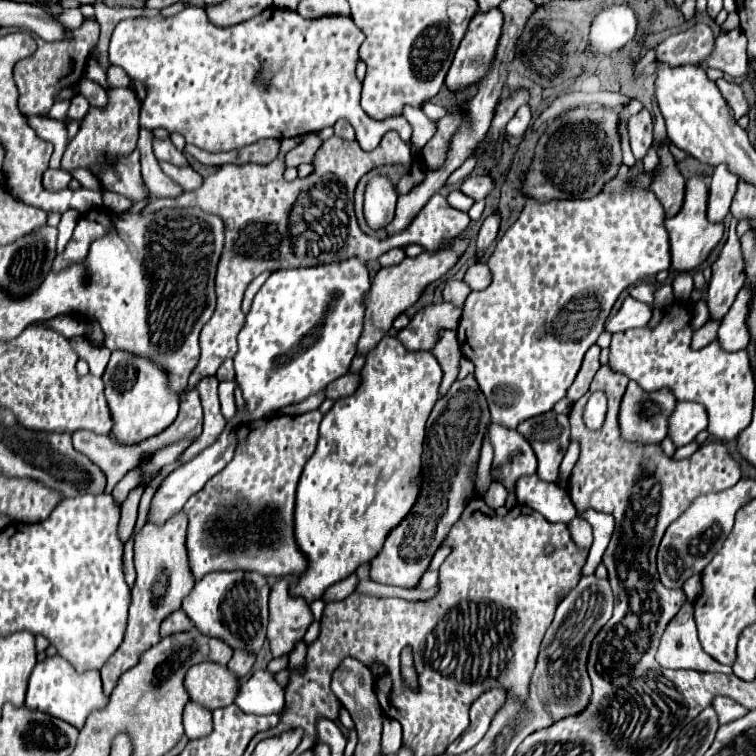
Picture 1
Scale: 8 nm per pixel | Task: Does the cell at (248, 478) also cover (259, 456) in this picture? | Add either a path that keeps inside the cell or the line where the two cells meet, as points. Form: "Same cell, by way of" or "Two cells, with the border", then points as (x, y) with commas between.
Same cell, by way of (255, 467)

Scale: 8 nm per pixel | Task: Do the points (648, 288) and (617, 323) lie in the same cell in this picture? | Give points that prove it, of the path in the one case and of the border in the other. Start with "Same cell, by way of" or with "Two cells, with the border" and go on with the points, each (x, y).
Two cells, with the border (630, 296), (634, 297), (634, 299), (638, 299), (638, 301), (648, 303), (648, 305), (651, 305), (653, 307)

